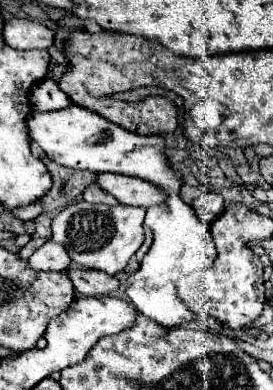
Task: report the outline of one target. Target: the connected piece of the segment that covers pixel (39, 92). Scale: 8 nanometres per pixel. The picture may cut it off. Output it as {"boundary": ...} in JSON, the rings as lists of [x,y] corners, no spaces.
{"boundary":[[[43,78],[43,80],[31,90],[31,104],[33,104],[33,110],[49,112],[49,110],[67,108],[71,102],[69,102],[67,94],[57,86],[55,80]]]}

